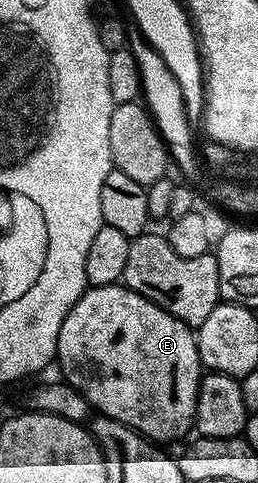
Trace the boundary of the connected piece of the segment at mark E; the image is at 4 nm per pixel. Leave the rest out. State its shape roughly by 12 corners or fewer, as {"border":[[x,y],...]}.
{"border":[[124,283],[82,291],[55,364],[150,441],[194,427],[194,329]]}

